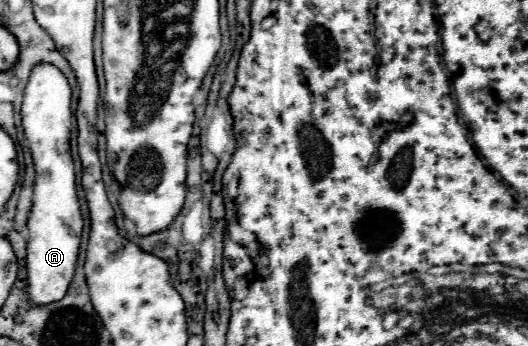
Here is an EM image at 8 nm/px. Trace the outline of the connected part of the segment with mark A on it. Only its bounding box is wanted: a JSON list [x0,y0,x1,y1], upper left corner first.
[22,62,82,306]

